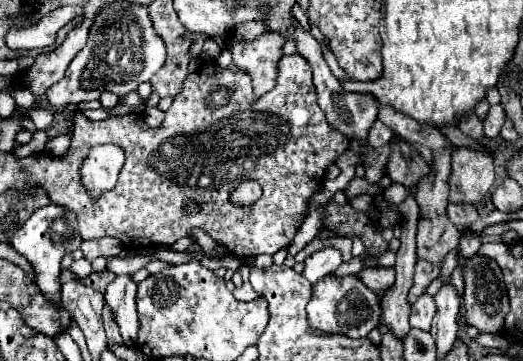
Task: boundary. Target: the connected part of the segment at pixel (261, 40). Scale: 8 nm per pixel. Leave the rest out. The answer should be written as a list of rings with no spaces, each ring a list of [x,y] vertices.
[[[265,30],[255,40],[233,40],[229,50],[233,64],[243,74],[251,76],[253,94],[262,96],[271,91],[277,82],[277,64],[283,56],[283,44],[289,38],[277,30]]]

